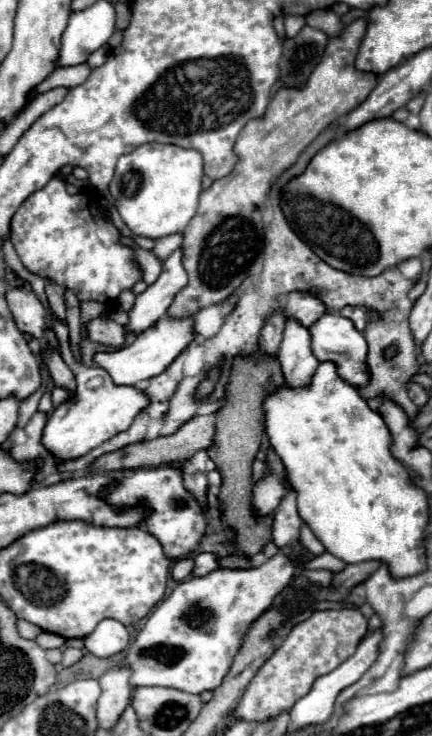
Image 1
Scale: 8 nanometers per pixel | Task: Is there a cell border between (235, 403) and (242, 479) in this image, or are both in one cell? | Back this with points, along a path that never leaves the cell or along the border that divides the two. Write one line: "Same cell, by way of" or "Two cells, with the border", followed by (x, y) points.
Same cell, by way of (225, 441)

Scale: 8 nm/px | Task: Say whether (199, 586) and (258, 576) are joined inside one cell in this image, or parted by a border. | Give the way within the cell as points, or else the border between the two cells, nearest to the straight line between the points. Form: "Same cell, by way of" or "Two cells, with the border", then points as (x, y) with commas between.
Same cell, by way of (215, 594), (236, 578)

